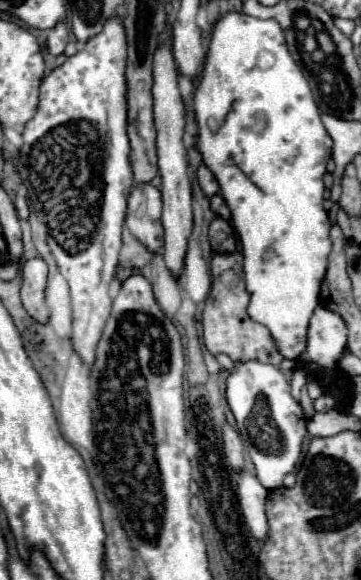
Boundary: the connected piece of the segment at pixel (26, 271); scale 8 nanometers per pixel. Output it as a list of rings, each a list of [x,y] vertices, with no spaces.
[[[38,256],[30,258],[22,264],[22,288],[20,288],[22,304],[24,304],[26,312],[38,322],[48,320],[48,306],[44,300],[46,274],[48,274],[48,266]]]

